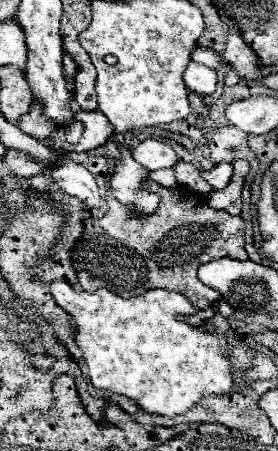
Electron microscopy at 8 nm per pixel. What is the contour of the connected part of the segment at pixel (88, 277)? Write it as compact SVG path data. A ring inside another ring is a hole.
M144 180L144 188L160 196L160 204L152 216L146 218L132 214L132 208L120 204L108 190L108 212L100 220L84 220L84 232L72 248L72 266L76 270L78 284L86 292L108 288L124 298L136 296L136 288L174 290L186 296L186 300L198 310L188 318L188 322L202 324L214 314L212 306L220 300L220 294L204 286L198 280L196 270L200 264L224 256L248 260L244 248L244 218L232 216L226 210L210 208L204 196L186 186L164 188L154 180ZM110 238L120 242L110 242Z

